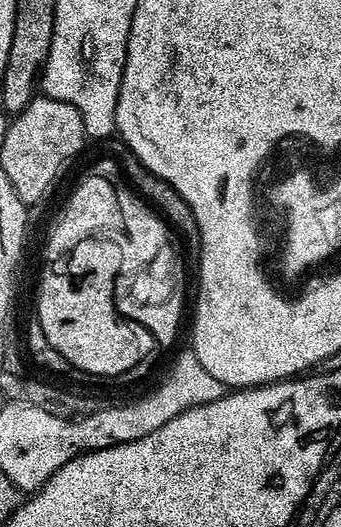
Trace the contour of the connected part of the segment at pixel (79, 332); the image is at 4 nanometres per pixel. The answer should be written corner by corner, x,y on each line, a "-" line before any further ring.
112,244
80,245
80,249
76,249
68,261
60,261
60,265
56,265
48,277
38,277
36,289
34,317
39,321
50,347
65,357
73,370
81,369
96,377
120,377
153,356
148,350
148,333
144,333
144,329
124,327
114,316
114,308
110,305
110,275
116,273
114,256

